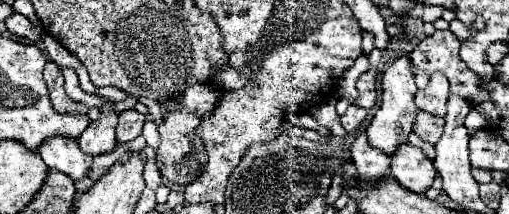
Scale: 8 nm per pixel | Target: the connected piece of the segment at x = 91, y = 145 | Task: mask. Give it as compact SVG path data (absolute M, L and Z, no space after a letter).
M107 101L99 107L101 117L97 119L97 123L93 127L87 127L87 131L83 131L83 135L79 137L81 151L85 151L89 155L113 151L113 147L117 145L115 127L117 127L117 117L119 117L119 113L115 113L113 105L115 105L113 101Z

